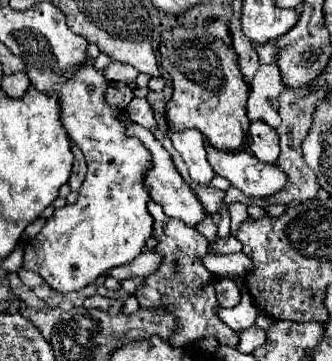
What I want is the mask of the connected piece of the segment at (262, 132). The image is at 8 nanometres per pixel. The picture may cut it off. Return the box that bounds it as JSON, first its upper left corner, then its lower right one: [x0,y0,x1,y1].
[243,120,279,164]

